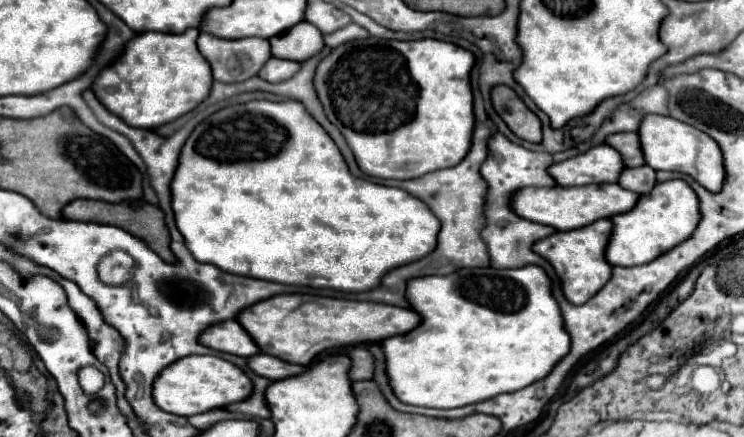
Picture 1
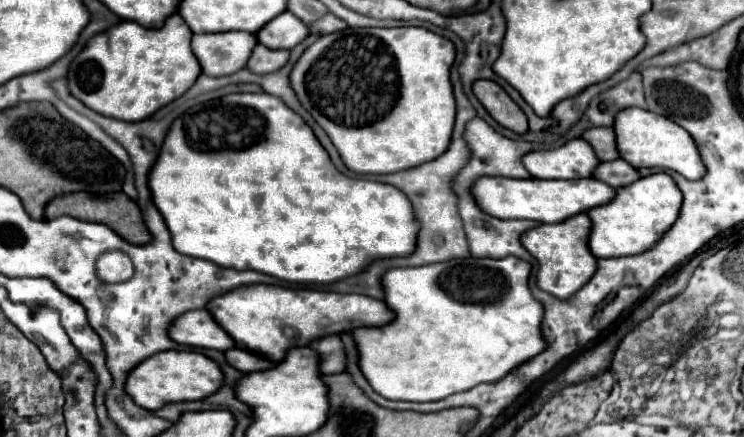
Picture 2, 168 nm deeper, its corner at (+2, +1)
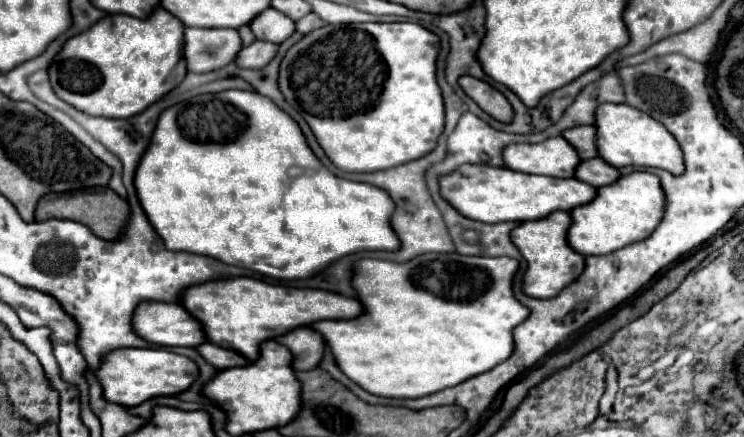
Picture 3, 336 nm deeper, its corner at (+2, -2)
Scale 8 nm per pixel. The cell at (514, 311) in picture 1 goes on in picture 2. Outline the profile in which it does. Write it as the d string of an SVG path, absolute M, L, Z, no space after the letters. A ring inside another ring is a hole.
M504 257L504 259L452 259L446 263L434 263L434 265L424 265L424 267L404 267L404 269L390 269L386 271L386 275L382 277L382 285L384 285L384 293L386 293L386 305L396 313L396 319L380 329L354 329L352 337L358 345L360 351L360 369L364 373L364 377L368 379L368 383L372 385L372 389L376 389L376 393L380 393L382 397L388 399L398 399L398 401L440 401L444 397L450 397L454 393L462 393L468 391L480 383L496 383L500 379L504 379L512 369L520 367L524 361L528 361L530 357L540 355L544 349L548 349L546 337L542 335L542 319L544 319L544 307L540 305L540 301L536 301L530 293L528 287L528 279L530 279L530 269L532 265L524 259L518 257Z

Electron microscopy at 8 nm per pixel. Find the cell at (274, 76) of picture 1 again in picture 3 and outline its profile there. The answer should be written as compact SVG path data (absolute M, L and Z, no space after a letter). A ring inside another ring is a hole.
M254 40L250 46L244 46L238 52L238 58L234 60L240 68L262 68L266 66L274 54L276 54L276 44L272 42L262 42L262 40Z

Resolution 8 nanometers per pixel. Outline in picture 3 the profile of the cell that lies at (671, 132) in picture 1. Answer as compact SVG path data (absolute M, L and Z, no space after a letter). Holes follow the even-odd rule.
M600 104L596 110L596 146L600 148L600 158L604 162L622 166L648 166L662 168L670 174L684 172L684 158L678 142L672 134L652 116L628 106L628 104Z

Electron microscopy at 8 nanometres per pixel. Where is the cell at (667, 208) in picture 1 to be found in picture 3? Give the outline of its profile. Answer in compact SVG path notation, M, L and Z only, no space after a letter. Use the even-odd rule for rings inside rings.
M630 172L630 174L620 176L620 180L616 184L598 188L596 198L592 202L582 204L580 208L574 208L570 212L572 224L568 228L568 244L572 250L576 250L582 256L610 254L632 242L640 242L640 240L648 238L652 234L652 230L658 226L662 214L664 214L664 190L660 186L660 178L650 172Z

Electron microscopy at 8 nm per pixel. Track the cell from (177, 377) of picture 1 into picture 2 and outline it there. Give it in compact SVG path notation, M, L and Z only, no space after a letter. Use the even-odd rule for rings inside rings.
M164 351L148 357L138 367L134 367L126 379L126 393L136 405L158 411L164 405L180 401L200 401L214 395L220 385L224 385L224 373L218 363L196 351Z

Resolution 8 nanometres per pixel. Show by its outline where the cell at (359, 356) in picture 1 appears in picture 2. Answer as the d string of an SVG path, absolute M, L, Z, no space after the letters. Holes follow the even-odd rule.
M338 335L312 341L310 347L320 353L320 357L322 357L320 371L324 375L344 373L346 371L346 349L344 349L344 343L342 343L342 339Z

